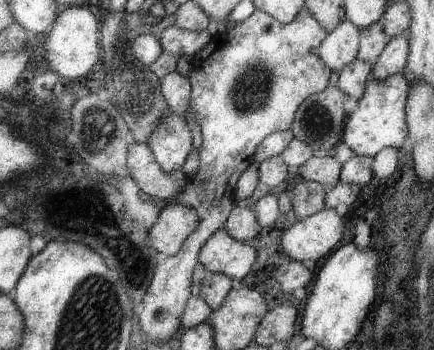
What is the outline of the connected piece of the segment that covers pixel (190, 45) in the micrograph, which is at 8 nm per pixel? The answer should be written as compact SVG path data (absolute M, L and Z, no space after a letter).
M168 26L160 32L158 44L162 46L162 52L168 52L172 56L176 56L178 60L182 56L190 56L192 60L196 58L196 52L200 52L202 48L206 48L212 42L212 36L208 34L208 30L202 32L184 32L176 26Z

